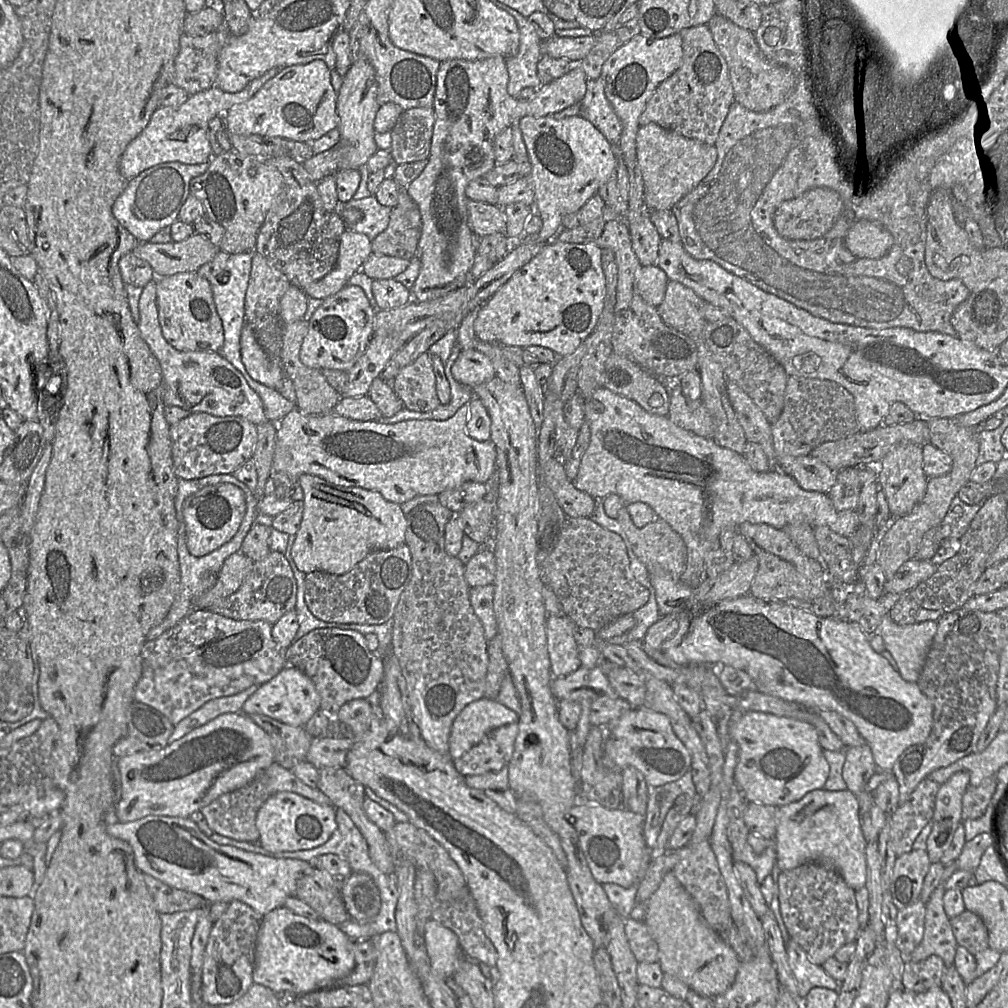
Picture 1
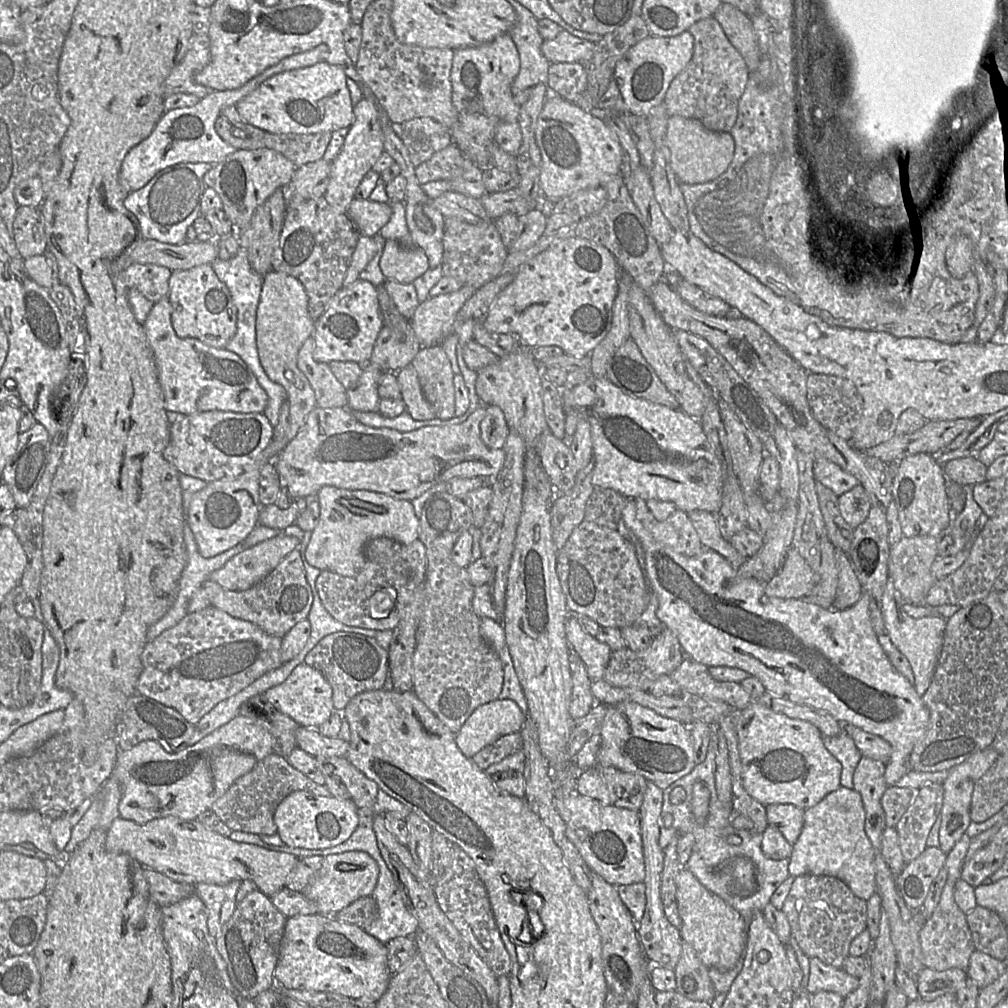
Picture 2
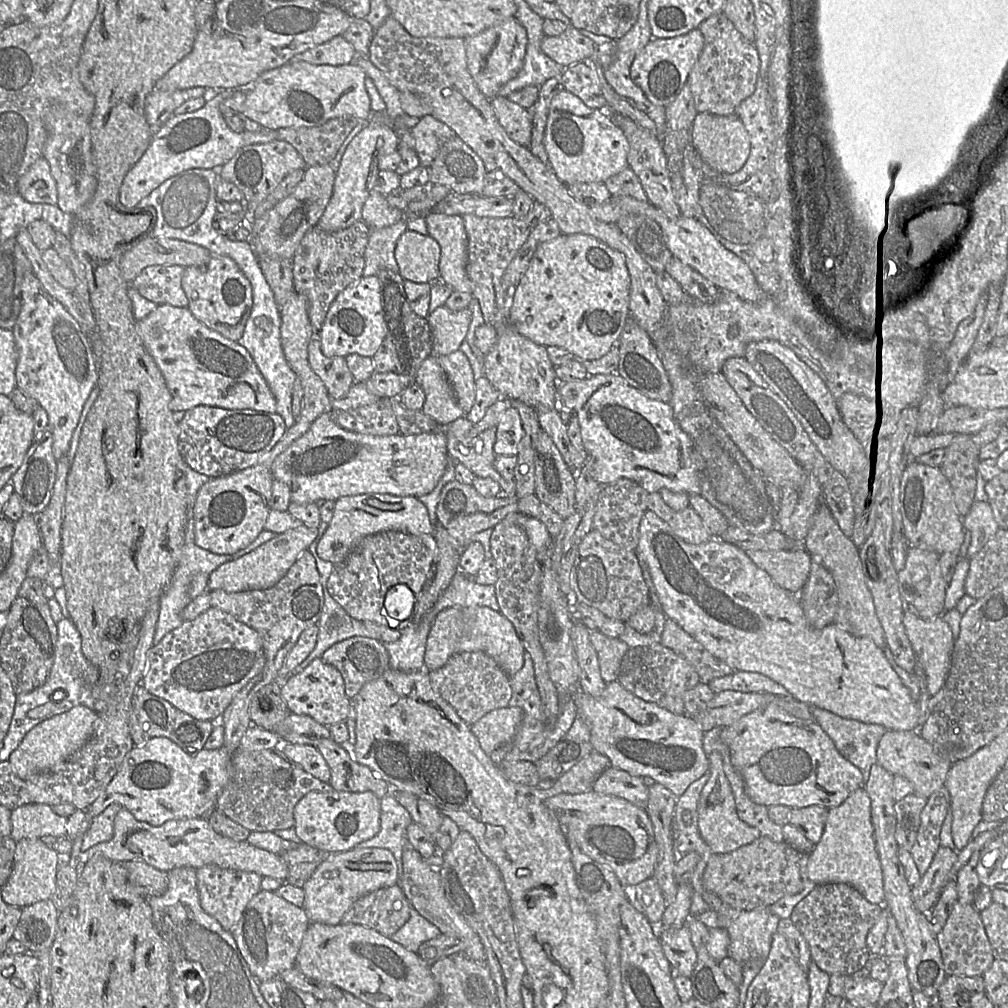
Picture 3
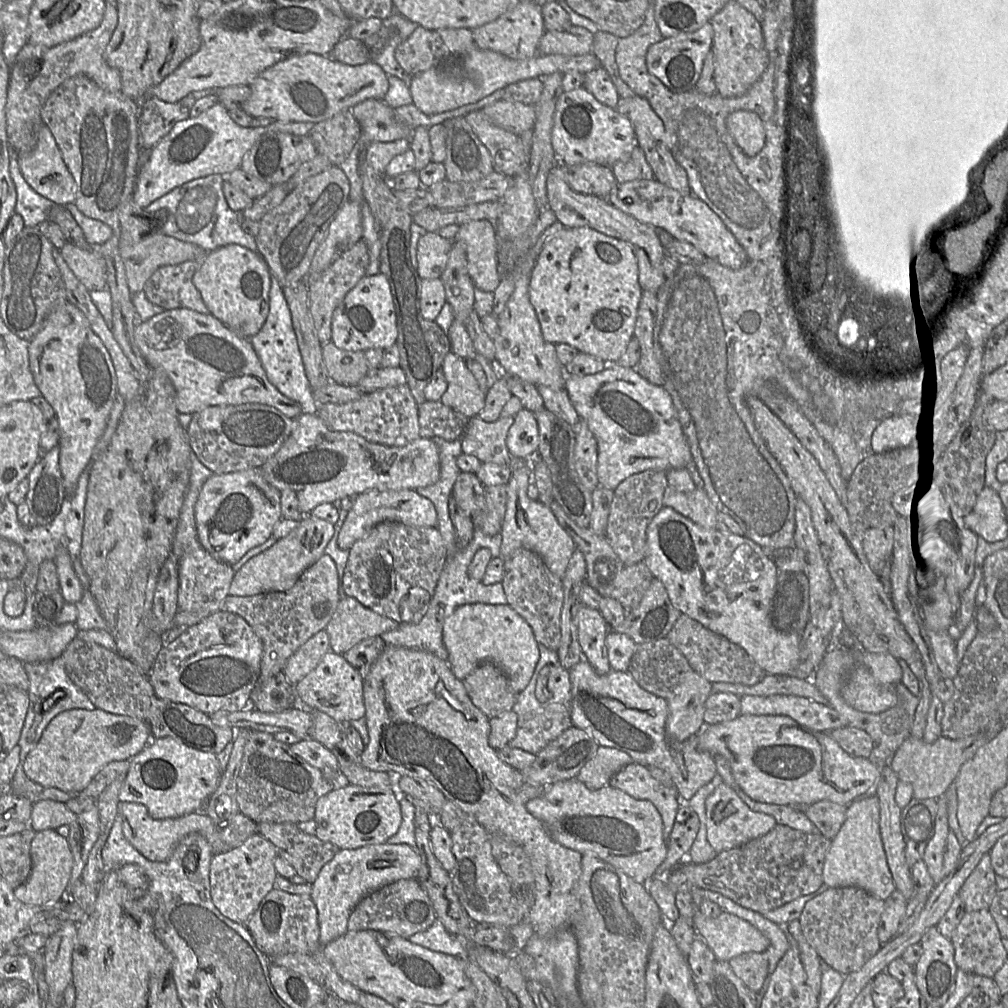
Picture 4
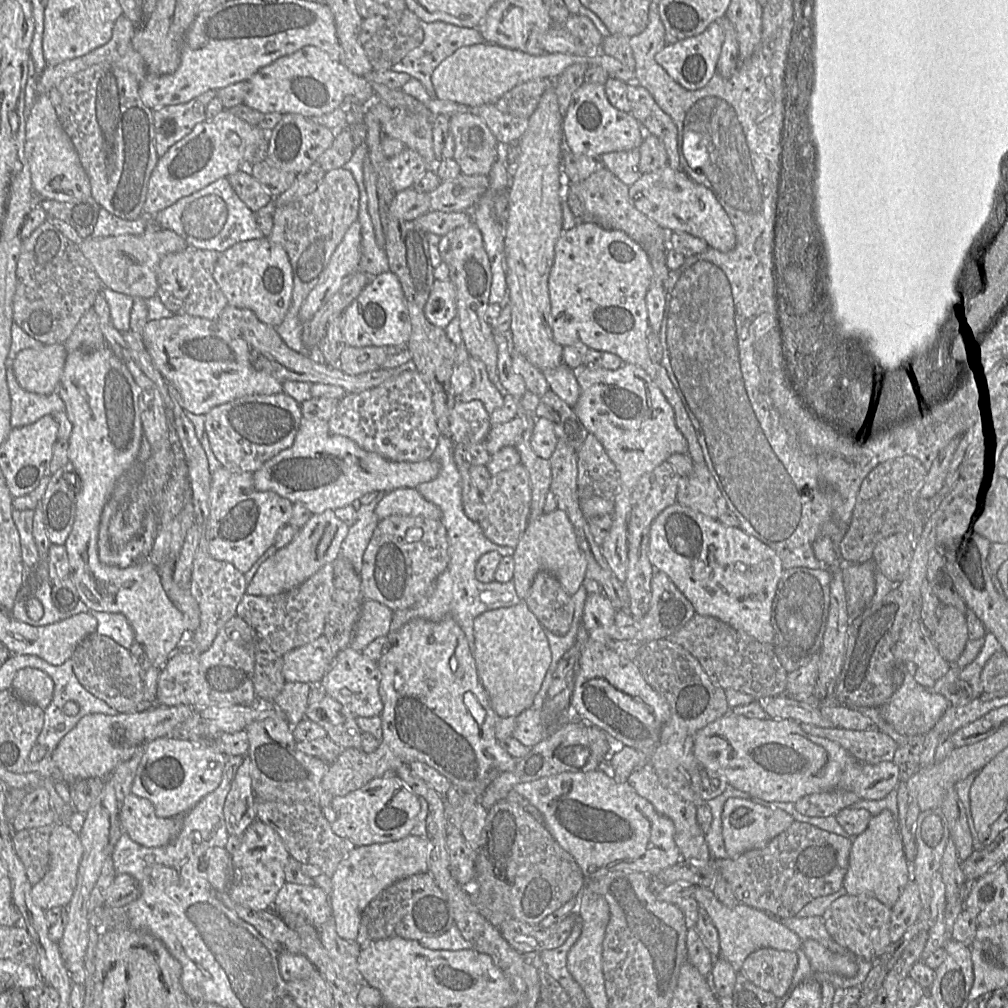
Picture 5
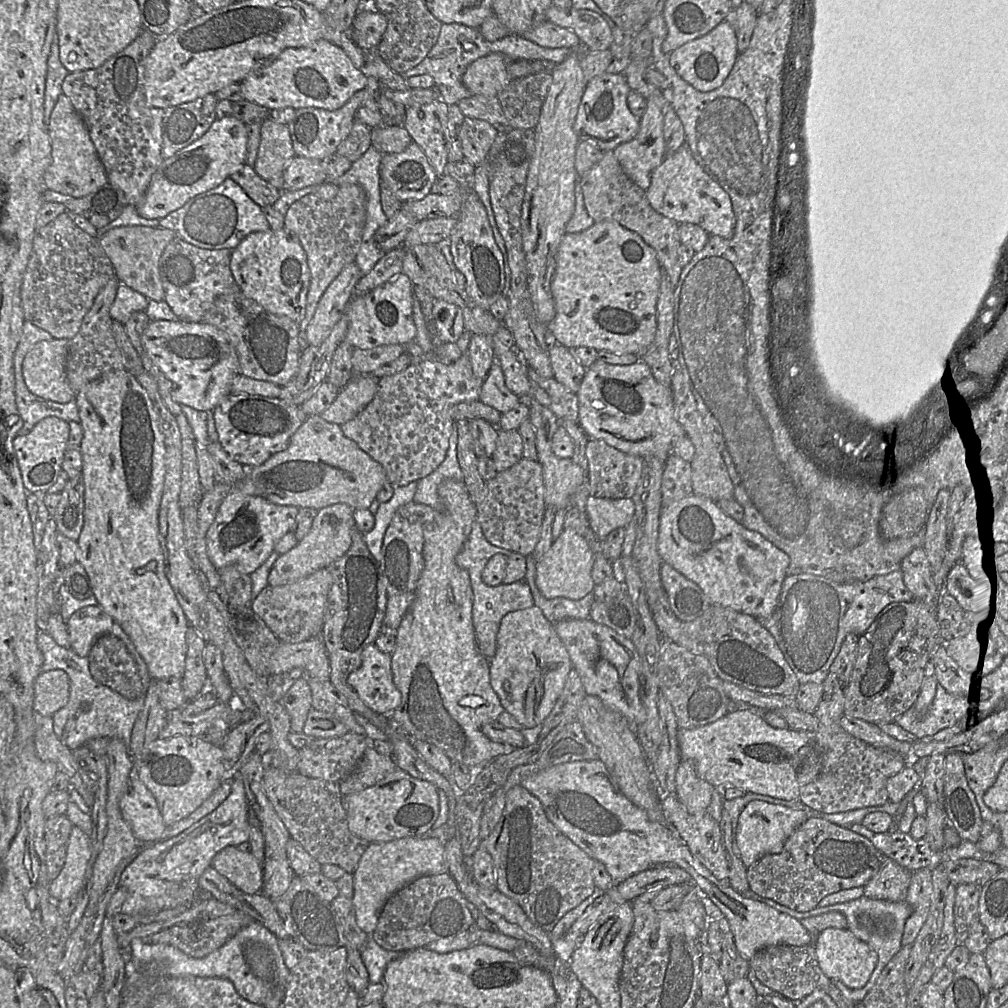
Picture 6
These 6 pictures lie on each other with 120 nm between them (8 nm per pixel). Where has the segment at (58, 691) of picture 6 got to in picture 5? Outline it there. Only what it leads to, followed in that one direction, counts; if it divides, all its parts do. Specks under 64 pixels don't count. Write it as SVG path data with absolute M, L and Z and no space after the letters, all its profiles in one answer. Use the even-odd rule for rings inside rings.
M26 667L17 671L11 689L20 700L35 704L44 711L52 701L54 682L42 670Z

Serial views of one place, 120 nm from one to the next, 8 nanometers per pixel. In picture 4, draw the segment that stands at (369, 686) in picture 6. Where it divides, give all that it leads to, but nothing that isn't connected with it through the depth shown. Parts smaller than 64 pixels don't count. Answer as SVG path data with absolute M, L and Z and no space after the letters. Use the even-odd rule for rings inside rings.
M327 652L318 665L294 685L296 700L309 710L319 710L341 723L350 723L363 718L364 676L342 654Z

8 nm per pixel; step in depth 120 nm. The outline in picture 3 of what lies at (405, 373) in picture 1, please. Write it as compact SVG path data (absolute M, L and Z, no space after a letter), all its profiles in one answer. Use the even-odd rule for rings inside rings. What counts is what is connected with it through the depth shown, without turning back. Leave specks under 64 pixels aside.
M460 350L448 355L432 356L443 367L457 403L466 414L475 400L475 378L467 356Z

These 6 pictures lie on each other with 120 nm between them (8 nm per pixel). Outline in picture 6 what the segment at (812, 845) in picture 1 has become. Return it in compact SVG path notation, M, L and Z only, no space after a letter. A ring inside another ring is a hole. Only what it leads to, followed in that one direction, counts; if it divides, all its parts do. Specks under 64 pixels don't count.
M889 859L863 886L864 896L890 902L904 901L912 872Z

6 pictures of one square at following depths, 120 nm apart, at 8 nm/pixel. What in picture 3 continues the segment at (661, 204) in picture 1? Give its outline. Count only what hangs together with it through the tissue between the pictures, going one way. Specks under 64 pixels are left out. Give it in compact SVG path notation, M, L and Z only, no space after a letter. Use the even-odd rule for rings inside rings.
M699 113L694 118L691 132L691 145L700 158L715 171L731 174L738 171L750 154L750 138L742 121L736 115L714 115Z

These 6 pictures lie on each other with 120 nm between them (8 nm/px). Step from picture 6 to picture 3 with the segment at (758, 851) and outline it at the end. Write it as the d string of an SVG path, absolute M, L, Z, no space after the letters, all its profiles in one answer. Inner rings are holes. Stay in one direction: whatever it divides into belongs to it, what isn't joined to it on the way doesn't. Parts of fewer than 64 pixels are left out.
M718 752L708 755L710 778L704 785L698 800L698 829L712 853L724 854L750 844L761 836L760 831L743 822L737 815L735 798L723 771L722 758Z

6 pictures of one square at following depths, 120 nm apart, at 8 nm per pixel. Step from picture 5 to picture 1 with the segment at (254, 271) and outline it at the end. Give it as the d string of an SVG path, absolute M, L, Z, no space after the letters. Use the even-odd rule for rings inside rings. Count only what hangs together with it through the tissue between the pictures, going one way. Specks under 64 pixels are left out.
M196 271L156 280L158 319L166 341L178 351L219 351L224 343L224 331L209 281Z

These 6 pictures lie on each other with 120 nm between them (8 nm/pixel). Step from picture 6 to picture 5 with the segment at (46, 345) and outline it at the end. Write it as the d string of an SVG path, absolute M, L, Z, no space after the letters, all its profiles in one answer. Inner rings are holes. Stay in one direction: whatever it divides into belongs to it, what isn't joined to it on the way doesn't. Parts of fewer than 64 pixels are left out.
M64 343L40 344L20 351L13 363L13 372L19 385L26 391L49 395L57 392L68 351Z

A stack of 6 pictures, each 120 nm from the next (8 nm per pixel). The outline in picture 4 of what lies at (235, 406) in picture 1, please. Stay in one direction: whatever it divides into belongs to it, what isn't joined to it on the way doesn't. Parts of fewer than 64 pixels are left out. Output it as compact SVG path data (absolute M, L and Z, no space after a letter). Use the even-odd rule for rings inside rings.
M188 308L164 310L147 321L138 322L134 338L148 364L163 370L170 378L175 388L176 409L179 413L194 414L208 406L245 403L266 404L293 419L303 413L296 401L281 394L269 381L249 338L238 335L210 313L204 314Z

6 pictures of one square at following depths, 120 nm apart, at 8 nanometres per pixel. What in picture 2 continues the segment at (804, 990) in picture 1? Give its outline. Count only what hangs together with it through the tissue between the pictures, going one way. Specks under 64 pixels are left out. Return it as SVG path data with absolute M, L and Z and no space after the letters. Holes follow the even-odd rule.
M809 958L810 973L806 990L810 994L829 991L845 998L859 986L859 978L853 977L842 968L836 968L821 962L817 958Z

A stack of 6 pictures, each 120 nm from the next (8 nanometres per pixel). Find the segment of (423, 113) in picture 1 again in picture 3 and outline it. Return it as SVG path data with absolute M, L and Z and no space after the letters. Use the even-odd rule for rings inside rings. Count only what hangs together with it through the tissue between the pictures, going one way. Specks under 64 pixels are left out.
M431 115L421 117L419 123L409 131L414 142L414 150L420 161L420 166L429 167L437 156L440 148L455 133L445 123Z

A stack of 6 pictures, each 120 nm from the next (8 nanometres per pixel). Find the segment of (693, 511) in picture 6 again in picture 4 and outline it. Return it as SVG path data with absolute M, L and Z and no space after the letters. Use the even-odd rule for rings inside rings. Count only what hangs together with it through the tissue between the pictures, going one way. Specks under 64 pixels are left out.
M664 506L650 521L646 529L646 551L644 562L650 569L654 578L660 580L669 596L672 605L682 614L700 622L712 632L727 638L730 642L740 646L746 651L750 658L767 674L790 676L800 661L801 634L796 632L783 632L774 627L770 617L770 606L774 596L774 589L777 582L778 569L772 557L753 540L745 536L738 536L725 533L717 528L705 529L695 524L690 519L676 512L671 507Z

